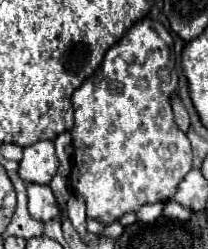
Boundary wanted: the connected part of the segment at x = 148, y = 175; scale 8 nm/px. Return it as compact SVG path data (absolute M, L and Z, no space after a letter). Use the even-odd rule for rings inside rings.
M150 17L140 19L104 57L100 69L72 93L74 127L72 147L74 165L70 187L84 197L88 217L100 223L112 223L130 211L138 211L144 203L160 203L172 199L178 183L192 169L192 149L188 137L178 129L172 117L170 95L178 89L176 59L172 53L172 37L166 27Z

